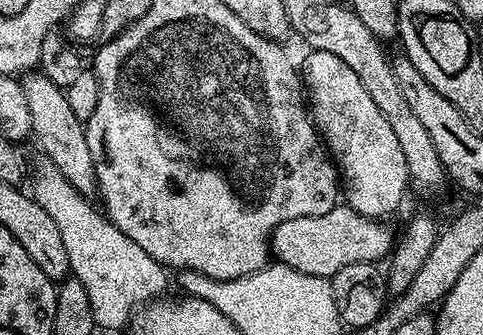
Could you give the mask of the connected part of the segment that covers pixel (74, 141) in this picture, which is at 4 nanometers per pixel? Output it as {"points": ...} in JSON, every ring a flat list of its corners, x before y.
{"points":[[27,73,22,76,22,87,25,99,28,101,29,116,32,118,30,134,39,142,46,158,57,169,61,169,61,177,73,185,83,195,88,197,96,194,95,166,89,157,89,143,85,141,84,124,77,117,73,117,73,109,69,109,66,90,42,73]]}

